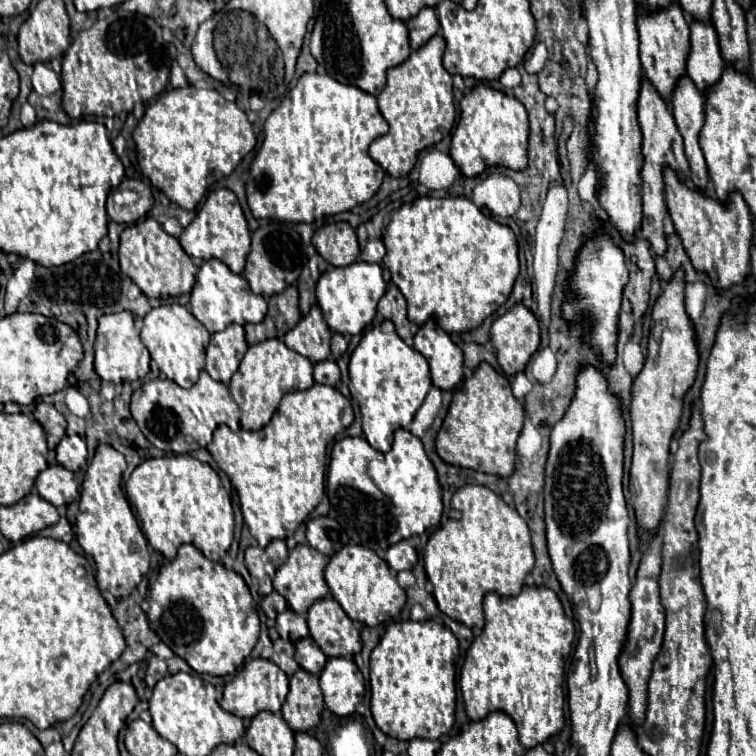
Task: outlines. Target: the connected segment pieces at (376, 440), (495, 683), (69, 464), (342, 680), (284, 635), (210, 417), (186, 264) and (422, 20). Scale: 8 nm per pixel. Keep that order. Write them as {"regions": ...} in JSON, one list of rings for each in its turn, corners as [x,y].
{"regions":[[[[383,321],[363,333],[361,343],[349,359],[349,377],[350,400],[352,408],[359,406],[363,435],[373,449],[387,453],[393,443],[393,433],[411,423],[415,411],[421,407],[427,391],[431,389],[427,359],[403,343],[391,321]]],[[[525,587],[517,597],[501,597],[497,593],[487,593],[485,601],[485,627],[483,633],[469,647],[463,667],[461,667],[461,693],[465,701],[465,711],[471,721],[481,721],[493,711],[507,713],[519,731],[519,741],[525,749],[533,749],[545,743],[549,737],[561,733],[565,729],[565,693],[563,693],[563,677],[565,677],[565,661],[563,655],[569,655],[575,627],[571,619],[565,617],[563,605],[557,595],[547,587]]],[[[65,435],[55,453],[59,465],[69,471],[79,471],[87,463],[87,445],[79,435]]],[[[329,659],[319,675],[319,681],[325,705],[339,717],[355,713],[355,707],[365,697],[363,675],[351,659]]],[[[287,609],[285,613],[277,615],[275,628],[282,639],[293,641],[293,643],[307,635],[307,621],[305,621],[305,617],[297,615],[291,609]]],[[[207,371],[199,375],[199,381],[191,389],[183,389],[169,379],[155,379],[143,383],[133,391],[131,415],[137,421],[141,433],[151,445],[165,453],[193,453],[211,443],[213,431],[223,423],[233,431],[239,431],[239,407],[233,401],[229,387],[211,379]]],[[[145,217],[143,223],[133,223],[121,233],[121,245],[119,245],[119,263],[121,271],[133,279],[133,283],[141,289],[143,295],[151,299],[167,299],[167,297],[179,297],[183,293],[189,293],[195,285],[197,267],[193,265],[192,258],[181,249],[179,241],[171,235],[167,235],[161,225]]],[[[425,7],[419,11],[419,15],[415,15],[413,19],[407,21],[407,29],[409,29],[409,39],[411,39],[411,49],[417,51],[421,45],[425,45],[433,35],[437,35],[439,31],[439,21],[435,15],[435,9]]]]}

